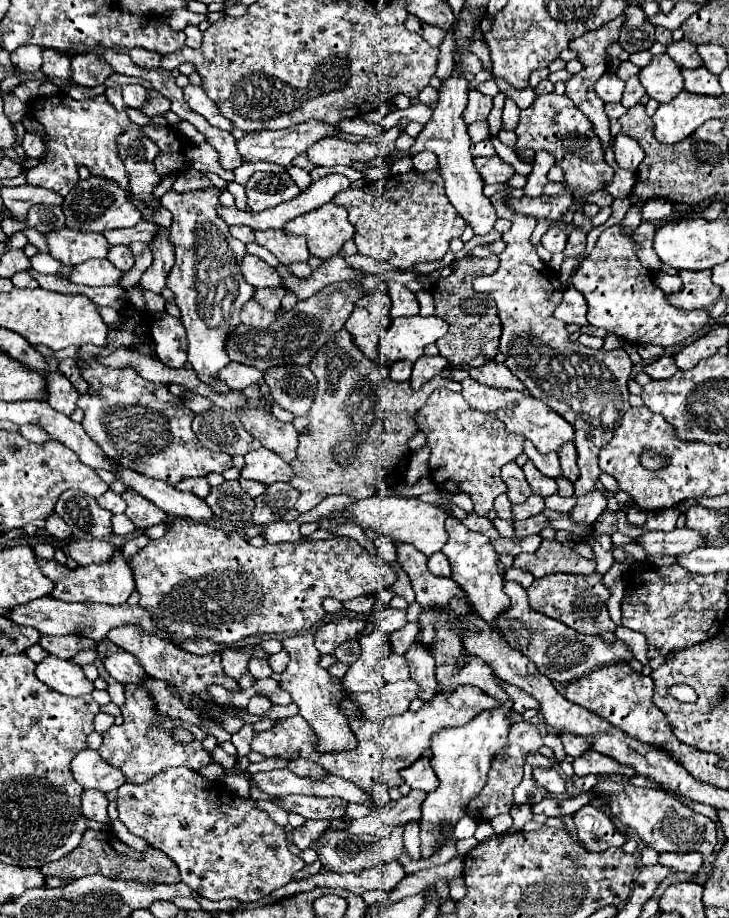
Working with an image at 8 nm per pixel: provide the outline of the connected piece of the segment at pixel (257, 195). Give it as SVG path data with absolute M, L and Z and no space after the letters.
M254 172L246 184L248 206L254 212L274 208L280 202L292 200L300 194L300 188L288 172Z

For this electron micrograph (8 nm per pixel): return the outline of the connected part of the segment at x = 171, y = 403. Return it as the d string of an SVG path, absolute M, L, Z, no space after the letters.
M126 306L122 310L124 324L120 328L110 328L108 344L104 348L98 346L82 346L80 358L88 362L90 368L82 370L82 378L90 384L90 390L78 398L78 408L84 410L82 426L86 434L110 456L110 458L126 458L132 462L132 468L144 476L158 478L176 486L184 478L198 478L210 472L224 472L232 468L232 456L224 452L212 452L198 444L196 434L190 424L194 420L194 412L184 406L178 396L172 396L166 386L156 386L136 374L132 368L112 370L100 366L94 358L96 354L110 354L120 346L130 346L132 342L152 342L150 326L152 314L140 312L134 306Z

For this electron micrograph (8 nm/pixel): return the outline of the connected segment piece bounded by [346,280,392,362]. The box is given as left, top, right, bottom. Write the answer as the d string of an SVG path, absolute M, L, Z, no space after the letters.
M382 280L372 294L364 294L356 302L352 316L346 320L346 330L370 360L380 362L378 340L388 330L390 322L390 298L386 282Z

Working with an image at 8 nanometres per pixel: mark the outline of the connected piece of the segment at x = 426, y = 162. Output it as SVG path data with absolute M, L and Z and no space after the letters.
M428 150L414 154L412 160L414 160L414 168L416 168L418 172L428 172L428 170L434 170L434 168L438 166L436 154L434 154L434 152L428 152Z

